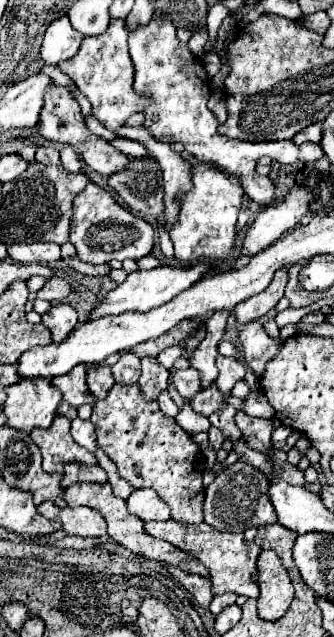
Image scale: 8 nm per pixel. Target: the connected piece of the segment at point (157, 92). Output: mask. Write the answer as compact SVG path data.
M150 20L146 26L138 26L128 36L130 58L134 64L134 92L150 96L150 102L144 106L144 128L158 142L182 142L186 152L198 162L212 164L236 178L242 180L244 192L260 202L262 206L274 200L274 182L256 172L256 162L260 156L272 157L282 164L294 164L298 161L300 148L290 140L250 142L230 140L218 134L218 120L206 108L210 98L208 76L204 64L190 52L188 44L180 42L176 28L166 20Z

